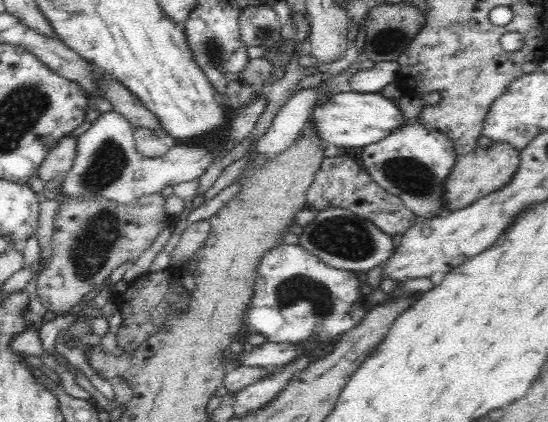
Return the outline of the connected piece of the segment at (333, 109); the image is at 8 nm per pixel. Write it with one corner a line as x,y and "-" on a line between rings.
338,91
328,96
328,100
317,102
310,108
309,120
324,144
334,144
338,148
362,148
374,144
388,136
394,128
404,125
404,118
395,103
381,93
359,93

